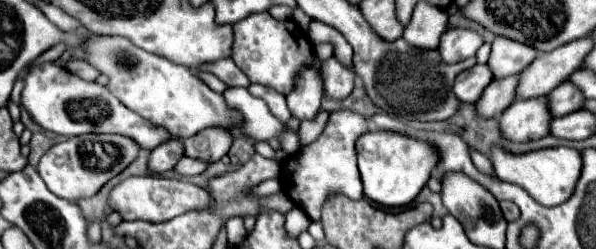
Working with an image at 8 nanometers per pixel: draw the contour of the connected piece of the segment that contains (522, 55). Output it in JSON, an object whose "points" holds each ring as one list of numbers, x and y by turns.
{"points":[[496,37,492,43,492,55,488,65,494,73,494,79,510,77,520,73,526,65,536,59,538,51,530,45,520,45,518,41,508,41,508,37]]}

